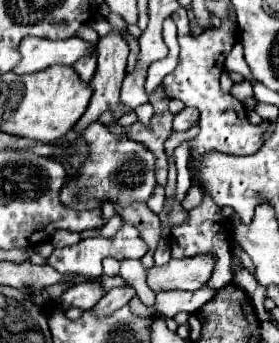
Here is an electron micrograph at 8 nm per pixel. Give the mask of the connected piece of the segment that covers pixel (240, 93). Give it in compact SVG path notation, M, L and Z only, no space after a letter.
M243 80L243 82L239 82L239 84L233 84L233 88L231 88L231 94L233 94L235 98L239 98L241 102L245 102L249 96L253 96L253 90L251 90L251 82Z

